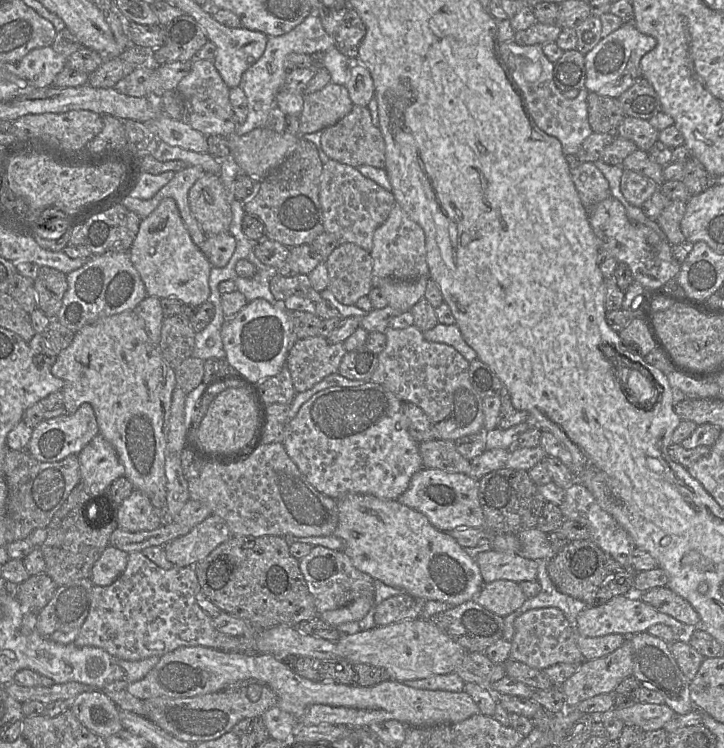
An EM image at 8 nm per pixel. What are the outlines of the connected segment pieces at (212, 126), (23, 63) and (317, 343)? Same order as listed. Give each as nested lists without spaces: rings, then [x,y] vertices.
[[[193,59],[190,72],[181,79],[176,88],[183,101],[182,120],[204,136],[234,134],[236,119],[230,104],[229,89],[213,61]]]
[[[51,46],[36,48],[16,64],[17,74],[35,88],[49,87],[66,66],[67,58],[56,53]]]
[[[322,336],[296,340],[286,360],[296,393],[305,392],[325,377],[338,373],[345,354],[343,343],[331,344]]]

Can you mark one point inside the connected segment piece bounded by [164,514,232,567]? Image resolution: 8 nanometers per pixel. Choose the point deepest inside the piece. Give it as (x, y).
(184, 551)

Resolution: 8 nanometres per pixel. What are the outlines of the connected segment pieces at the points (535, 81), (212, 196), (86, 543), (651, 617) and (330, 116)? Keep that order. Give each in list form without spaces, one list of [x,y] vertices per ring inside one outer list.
[[[511,41],[499,43],[498,49],[503,64],[523,93],[528,111],[536,125],[560,142],[564,156],[575,155],[583,141],[593,132],[588,121],[589,91],[582,88],[576,98],[566,98],[553,81],[554,63],[545,56],[542,45],[520,46]]]
[[[202,175],[190,188],[188,202],[206,237],[229,233],[232,211],[219,175]]]
[[[79,483],[69,494],[61,508],[54,514],[46,527],[47,537],[40,549],[46,563],[45,573],[58,585],[66,585],[73,581],[90,578],[95,562],[105,548],[110,545],[110,536],[118,526],[116,516],[110,513],[110,523],[100,530],[91,528],[89,520],[85,518],[83,507],[86,502],[93,500],[108,501],[106,496],[98,495],[91,498]]]
[[[631,593],[614,596],[604,604],[598,606],[586,607],[577,615],[575,628],[579,634],[585,637],[598,637],[608,634],[622,634],[629,637],[637,633],[646,632],[649,627],[655,624],[670,626],[677,633],[677,640],[685,642],[688,642],[690,630],[696,628],[687,627],[682,622],[658,611],[637,597],[631,597]]]
[[[331,82],[319,91],[305,94],[299,133],[314,133],[333,126],[349,114],[353,106],[344,85]]]

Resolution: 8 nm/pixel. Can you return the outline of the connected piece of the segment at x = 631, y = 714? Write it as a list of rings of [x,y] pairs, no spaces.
[[[636,701],[627,708],[614,706],[611,713],[626,726],[639,726],[643,731],[648,732],[663,728],[673,716],[674,711],[665,703],[650,704]]]

